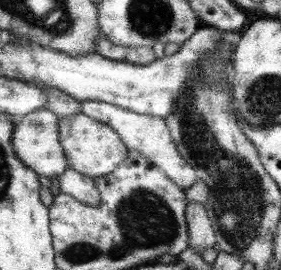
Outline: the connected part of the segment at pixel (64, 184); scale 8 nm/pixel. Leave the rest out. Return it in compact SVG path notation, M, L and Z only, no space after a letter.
M70 168L59 176L61 192L73 196L82 204L98 206L101 203L101 191L93 178Z

